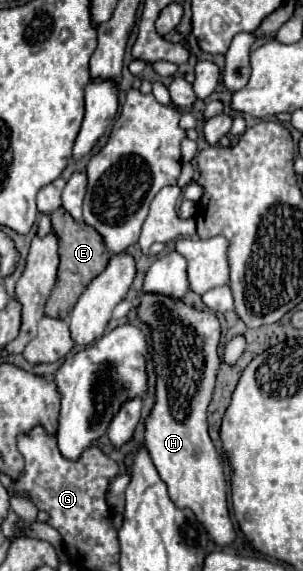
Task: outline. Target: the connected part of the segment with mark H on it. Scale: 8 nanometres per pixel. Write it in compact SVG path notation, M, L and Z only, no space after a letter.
M141 292L137 318L151 330L153 368L155 368L155 404L145 422L145 444L151 460L167 484L171 500L179 508L191 508L205 524L215 544L227 546L235 532L227 510L227 488L221 458L209 438L207 406L213 398L221 358L217 352L221 324L217 314L197 310L179 298L155 292Z

